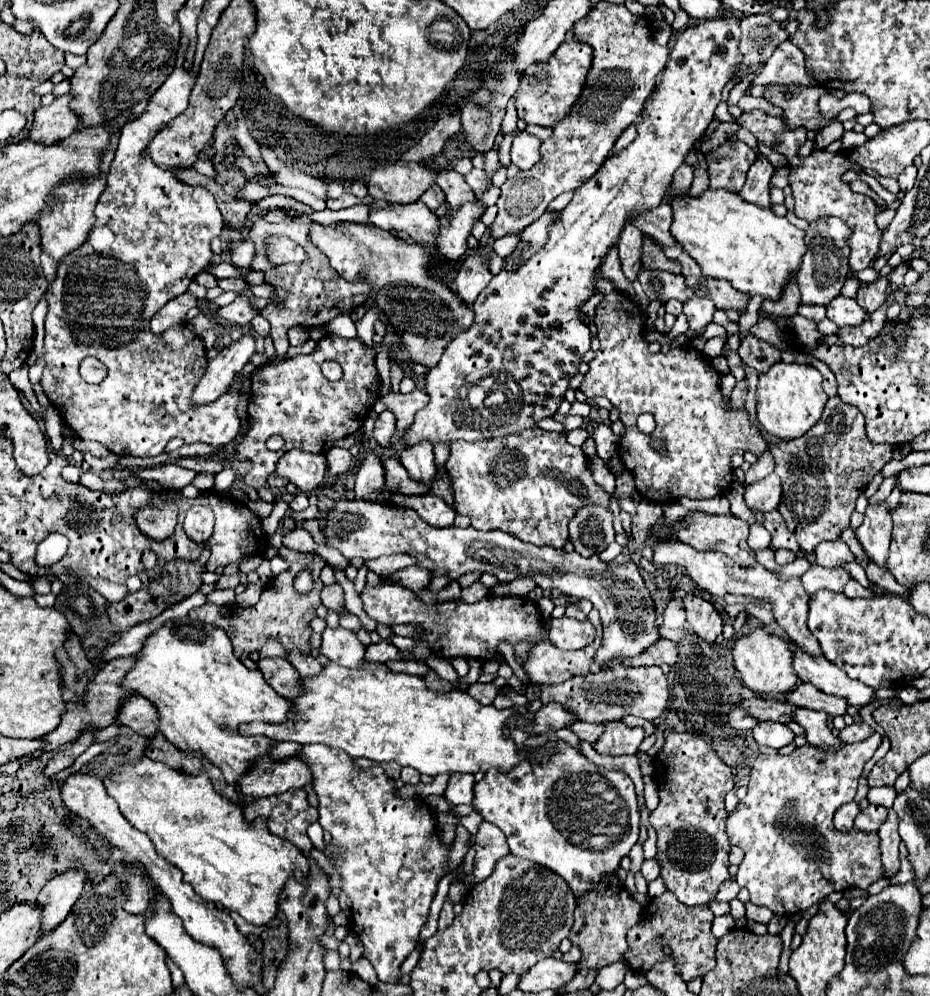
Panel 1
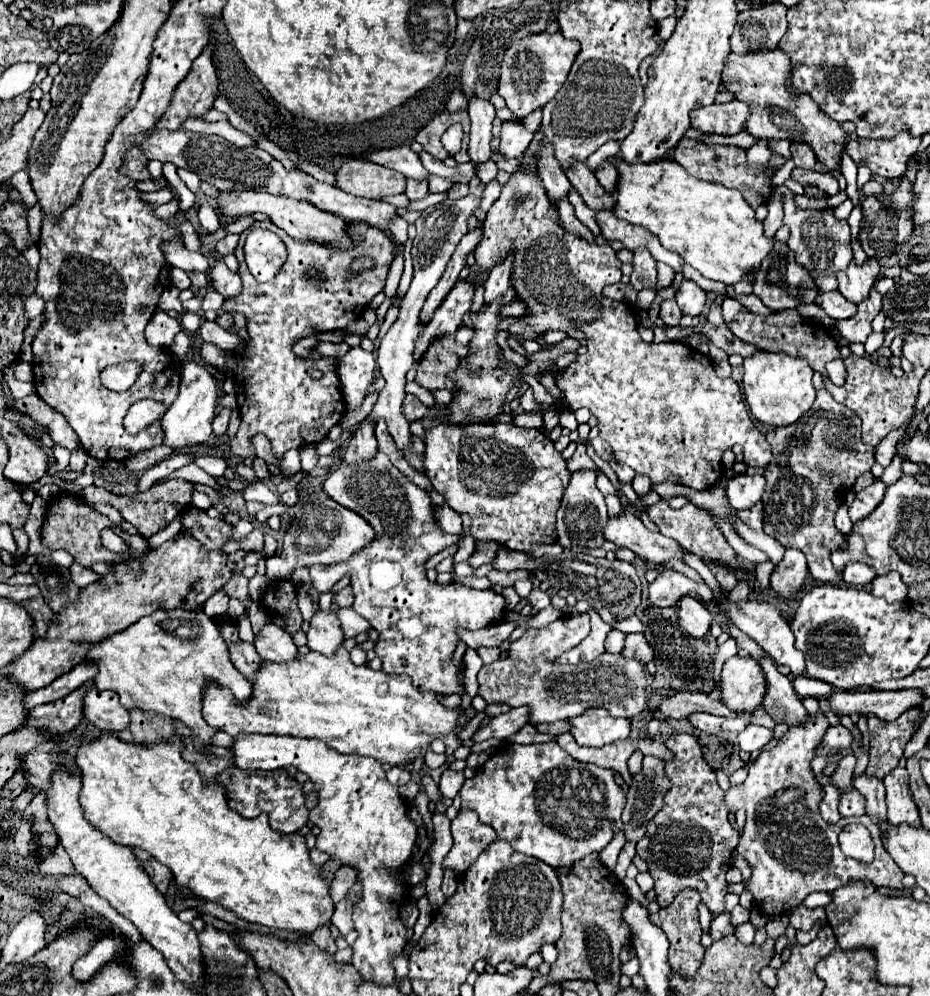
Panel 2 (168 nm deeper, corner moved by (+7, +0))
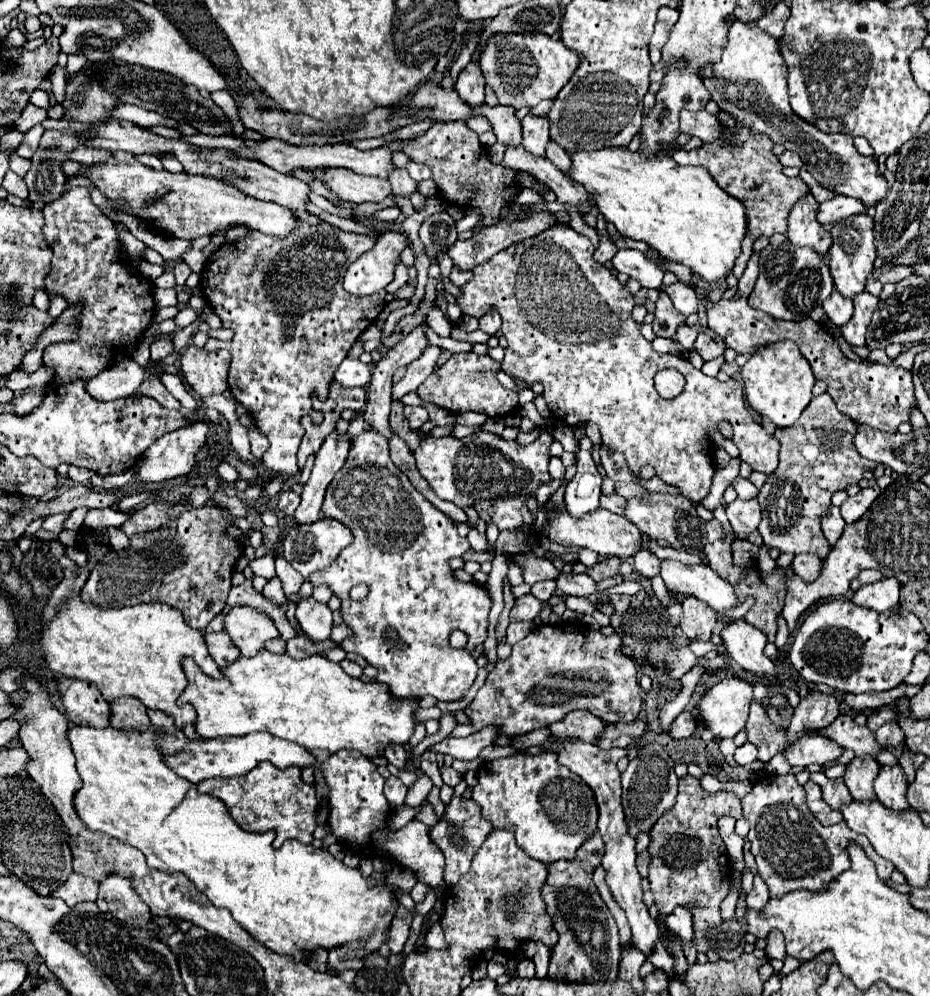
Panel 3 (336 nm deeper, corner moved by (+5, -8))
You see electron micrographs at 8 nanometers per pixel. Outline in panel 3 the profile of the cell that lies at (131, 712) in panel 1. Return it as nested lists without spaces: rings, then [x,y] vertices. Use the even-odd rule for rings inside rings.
[[[54,678],[62,708],[70,722],[92,728],[110,726],[110,704],[102,698],[94,684],[72,678]]]

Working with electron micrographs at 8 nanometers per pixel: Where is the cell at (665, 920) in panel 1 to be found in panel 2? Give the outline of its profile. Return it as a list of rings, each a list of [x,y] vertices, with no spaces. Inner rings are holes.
[[[686,888],[678,894],[678,898],[670,906],[660,908],[656,914],[650,914],[650,922],[656,924],[658,928],[662,928],[662,932],[666,932],[666,936],[668,936],[668,940],[670,940],[668,962],[670,962],[672,970],[678,972],[682,978],[694,978],[698,968],[702,966],[704,946],[700,942],[702,928],[698,922],[698,902],[700,902],[700,894],[694,888]]]

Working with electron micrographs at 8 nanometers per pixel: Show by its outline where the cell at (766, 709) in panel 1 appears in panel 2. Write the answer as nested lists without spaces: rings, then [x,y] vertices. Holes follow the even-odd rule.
[[[684,692],[672,698],[666,698],[660,704],[656,718],[666,718],[666,716],[686,718],[694,712],[708,712],[724,718],[742,718],[746,724],[750,724],[752,720],[752,712],[730,712],[730,708],[726,708],[726,704],[722,704],[720,700],[710,698],[710,694],[698,694],[698,692]]]

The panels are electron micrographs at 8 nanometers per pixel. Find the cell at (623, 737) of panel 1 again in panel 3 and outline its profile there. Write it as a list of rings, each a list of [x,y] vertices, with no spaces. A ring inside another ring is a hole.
[[[578,710],[578,712],[570,712],[568,716],[564,716],[564,720],[558,720],[556,724],[550,724],[548,728],[558,738],[574,736],[578,740],[594,744],[598,734],[602,734],[602,730],[606,728],[606,724],[600,718],[592,716],[590,712]]]

